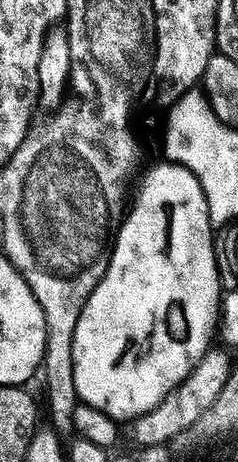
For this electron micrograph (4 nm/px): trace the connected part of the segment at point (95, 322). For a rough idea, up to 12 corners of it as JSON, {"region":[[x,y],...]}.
{"region":[[160,160],[72,337],[76,397],[150,412],[213,345],[214,227]]}

